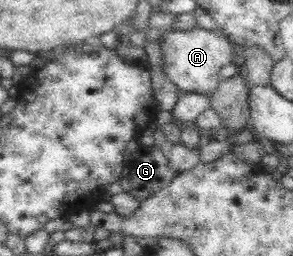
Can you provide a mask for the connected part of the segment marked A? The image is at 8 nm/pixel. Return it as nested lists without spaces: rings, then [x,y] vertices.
[[[195,27],[191,30],[167,30],[160,39],[161,54],[163,55],[163,69],[169,75],[169,79],[177,88],[185,92],[203,92],[210,96],[212,90],[217,86],[220,81],[218,73],[221,68],[227,64],[232,63],[231,53],[233,44],[229,39],[216,30],[209,30],[201,27]]]

